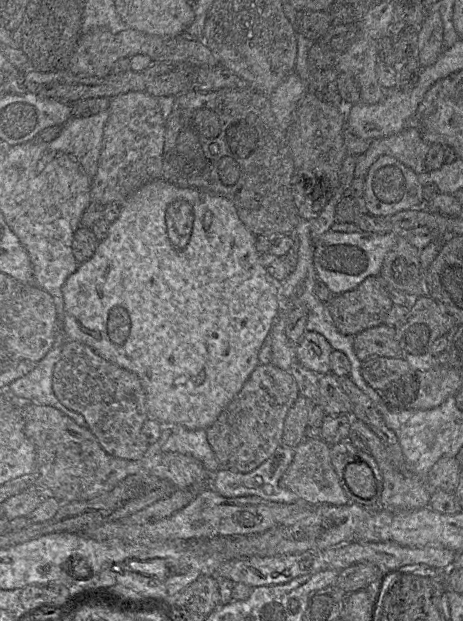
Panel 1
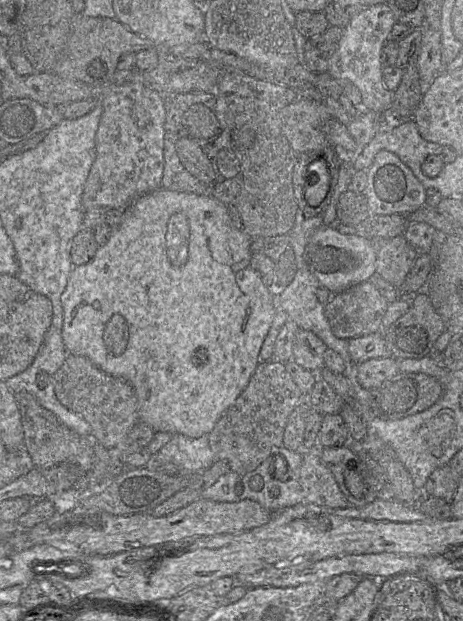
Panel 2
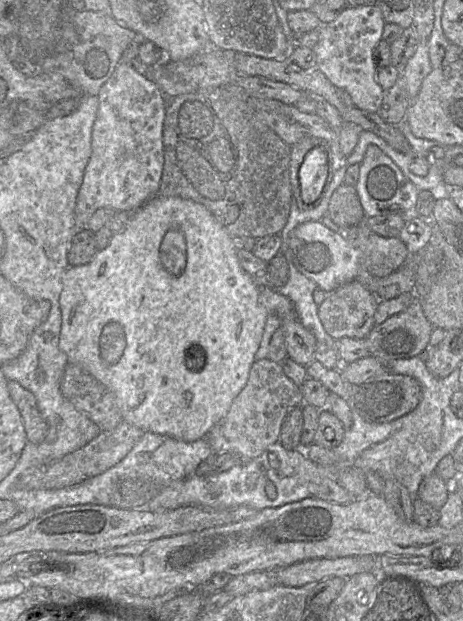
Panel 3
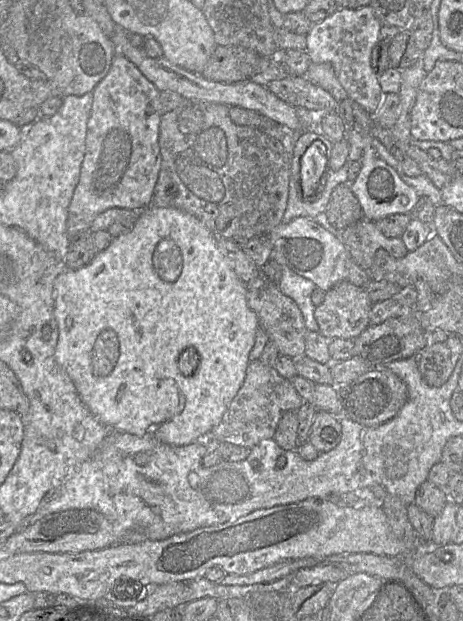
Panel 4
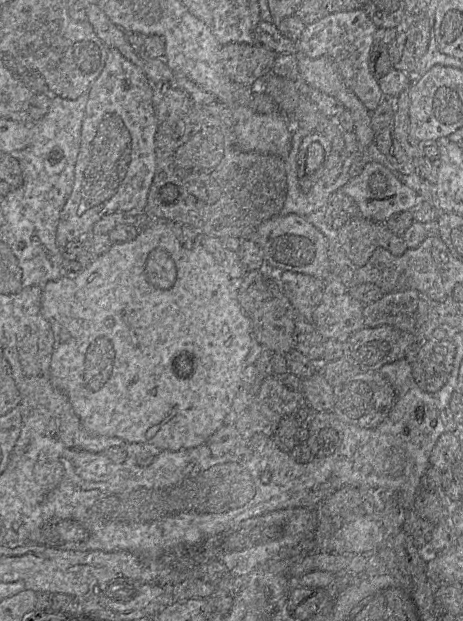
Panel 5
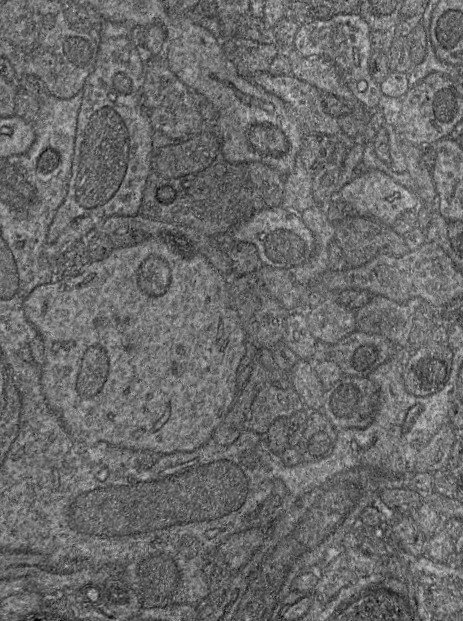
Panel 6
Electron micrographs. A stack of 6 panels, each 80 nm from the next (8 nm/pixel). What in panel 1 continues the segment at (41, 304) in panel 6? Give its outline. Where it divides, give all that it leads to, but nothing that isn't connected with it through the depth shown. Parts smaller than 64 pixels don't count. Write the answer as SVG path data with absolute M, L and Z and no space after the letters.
M163 178L150 181L121 204L120 214L110 223L107 237L99 241L94 254L79 263L76 271L67 277L62 286L62 331L67 340L88 345L105 360L135 373L140 378L146 392L148 419L154 419L163 426L206 430L217 420L259 365L259 351L281 311L281 282L270 276L260 263L260 253L255 242L256 235L243 224L234 204L228 198L197 188L181 188Z

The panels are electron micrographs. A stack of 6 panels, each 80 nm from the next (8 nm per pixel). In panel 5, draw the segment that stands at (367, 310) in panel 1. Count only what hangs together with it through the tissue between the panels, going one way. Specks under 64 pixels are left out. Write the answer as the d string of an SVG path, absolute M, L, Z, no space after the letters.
M330 277L325 280L323 299L313 311L312 324L324 339L344 342L365 327L364 307L365 304L350 296L347 285Z

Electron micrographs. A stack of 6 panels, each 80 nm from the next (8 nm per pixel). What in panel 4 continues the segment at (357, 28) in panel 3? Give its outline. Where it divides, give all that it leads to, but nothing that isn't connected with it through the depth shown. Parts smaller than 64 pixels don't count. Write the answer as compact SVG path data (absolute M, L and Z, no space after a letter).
M365 6L359 9L337 9L323 21L314 23L306 34L305 51L312 63L330 63L348 98L372 116L375 116L384 98L379 76L371 66L372 49L379 41L381 27L373 9Z

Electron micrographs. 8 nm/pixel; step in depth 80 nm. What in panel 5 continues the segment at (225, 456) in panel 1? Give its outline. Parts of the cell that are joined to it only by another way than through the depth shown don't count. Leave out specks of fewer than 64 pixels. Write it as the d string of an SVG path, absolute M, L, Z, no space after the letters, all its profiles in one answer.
M251 364L244 368L241 385L224 424L234 425L241 440L250 439L255 434L272 436L280 420L286 415L295 415L295 412L304 404L306 401L301 391L287 388L275 374L266 377L261 384L258 383L257 369L254 364Z

